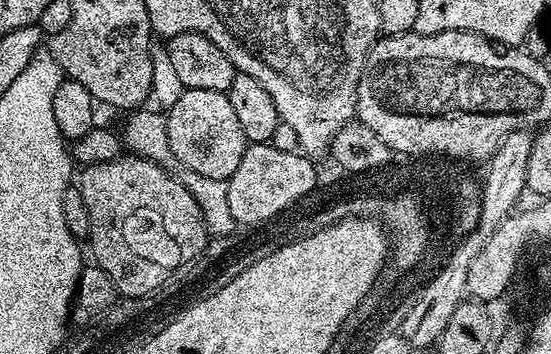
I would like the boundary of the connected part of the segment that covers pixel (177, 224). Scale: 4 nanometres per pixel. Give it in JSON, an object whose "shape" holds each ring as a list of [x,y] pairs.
{"shape":[[[120,155],[112,161],[98,161],[82,166],[77,173],[77,187],[85,208],[89,210],[91,235],[89,246],[94,264],[106,273],[123,297],[150,297],[181,267],[198,262],[208,248],[209,234],[201,215],[201,207],[189,190],[157,163],[144,157]]]}

